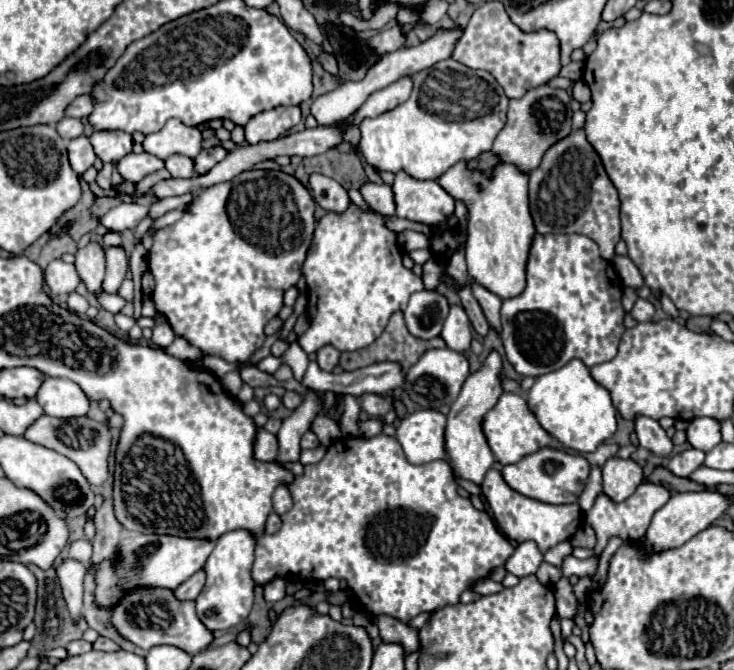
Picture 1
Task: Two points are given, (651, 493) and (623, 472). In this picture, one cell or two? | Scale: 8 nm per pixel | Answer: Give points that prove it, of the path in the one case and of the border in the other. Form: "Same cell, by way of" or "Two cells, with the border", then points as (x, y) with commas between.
Two cells, with the border (603, 491), (604, 494), (609, 496), (609, 499), (621, 502), (628, 498), (628, 496), (631, 496), (636, 491), (636, 488), (646, 480)

